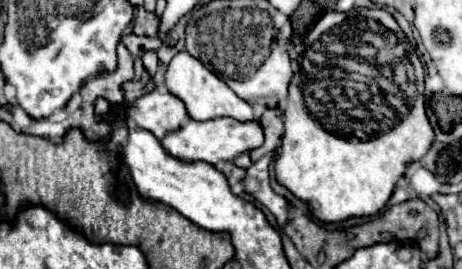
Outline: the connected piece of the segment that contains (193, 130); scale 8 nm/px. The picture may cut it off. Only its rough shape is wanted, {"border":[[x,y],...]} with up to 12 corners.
{"border":[[190,120],[162,146],[182,162],[220,160],[262,146],[258,122]]}

